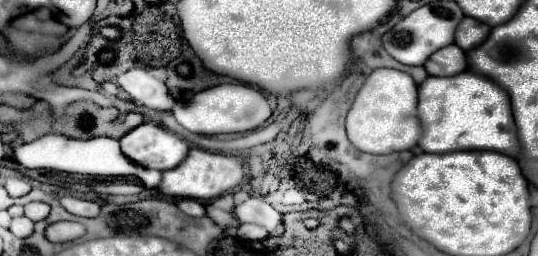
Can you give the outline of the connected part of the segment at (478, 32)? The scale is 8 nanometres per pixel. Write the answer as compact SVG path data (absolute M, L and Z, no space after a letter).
M464 18L460 22L460 26L456 28L456 40L454 42L464 52L468 52L468 50L480 46L488 38L488 32L490 32L490 26L488 24L480 22L476 18Z

